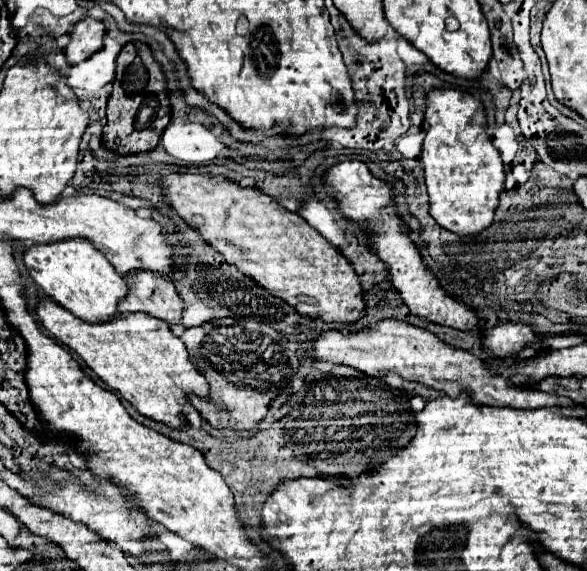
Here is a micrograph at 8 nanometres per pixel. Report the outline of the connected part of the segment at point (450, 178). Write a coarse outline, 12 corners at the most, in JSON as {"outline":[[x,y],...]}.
{"outline":[[432,90],[420,156],[430,216],[494,222],[504,164],[478,98]]}

